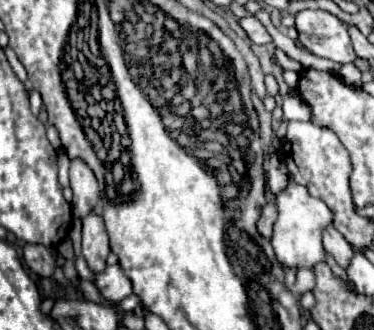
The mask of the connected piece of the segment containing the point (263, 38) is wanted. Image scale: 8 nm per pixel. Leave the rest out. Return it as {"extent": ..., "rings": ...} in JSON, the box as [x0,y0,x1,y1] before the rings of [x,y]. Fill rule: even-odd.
{"extent":[239,16,271,44],"rings":[[[245,16],[239,20],[239,26],[247,32],[247,36],[251,38],[253,44],[267,44],[271,42],[269,32],[263,28],[263,24],[255,18],[255,16]]]}

